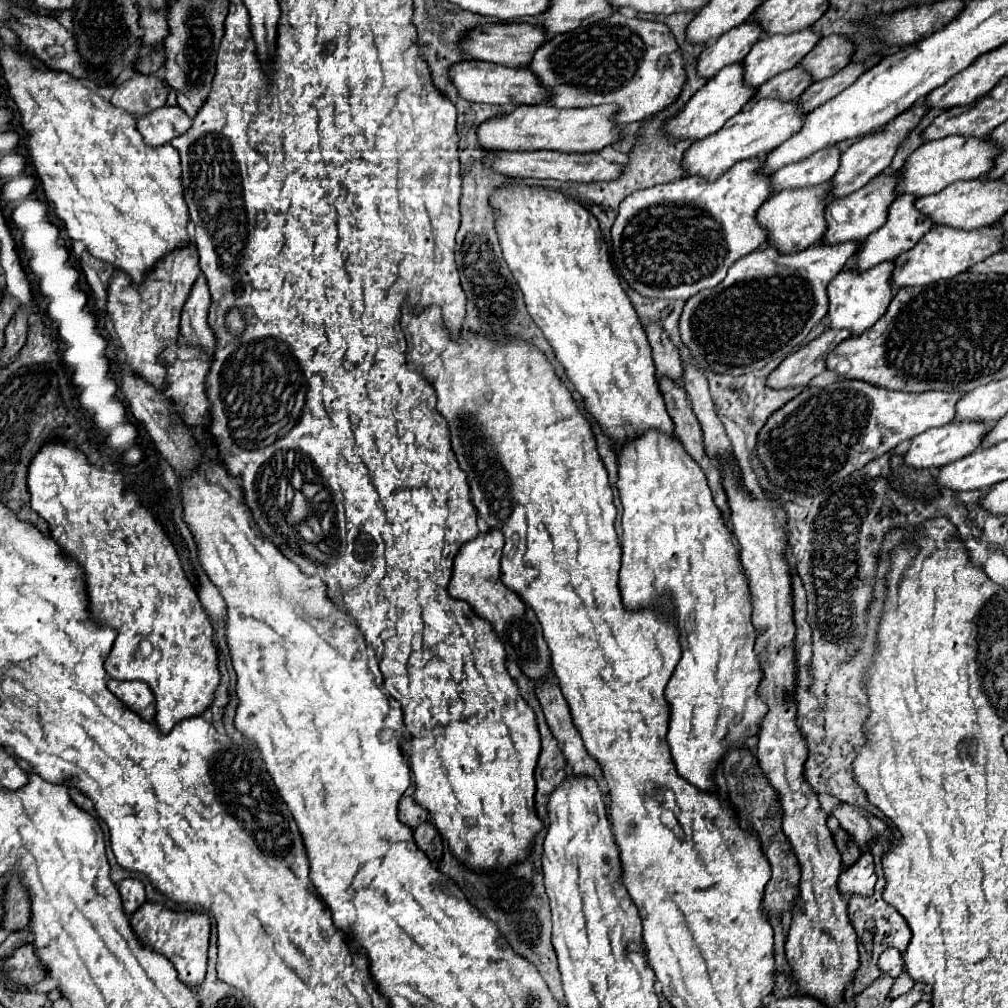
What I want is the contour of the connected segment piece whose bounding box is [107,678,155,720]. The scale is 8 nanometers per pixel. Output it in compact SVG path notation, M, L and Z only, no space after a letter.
M109 680L109 690L125 704L129 710L137 712L145 720L153 720L155 716L155 696L149 690L147 684L133 680L133 682L121 682L121 680Z

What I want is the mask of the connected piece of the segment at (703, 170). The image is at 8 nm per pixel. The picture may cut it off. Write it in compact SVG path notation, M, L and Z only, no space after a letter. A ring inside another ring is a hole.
M773 98L759 100L757 104L753 104L753 108L735 114L729 122L725 122L725 126L719 132L695 140L683 154L681 160L683 176L697 176L707 182L715 182L717 178L721 178L721 174L725 174L725 170L729 170L741 160L765 158L773 148L777 148L789 136L793 136L801 128L801 124L803 124L803 116L799 114L793 102L783 104L781 100L773 100Z

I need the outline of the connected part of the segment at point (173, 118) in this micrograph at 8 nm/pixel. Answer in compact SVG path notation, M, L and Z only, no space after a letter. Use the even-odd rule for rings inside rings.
M163 106L151 114L137 120L137 130L141 132L147 146L163 146L173 138L185 134L191 126L191 118L183 114L179 106Z

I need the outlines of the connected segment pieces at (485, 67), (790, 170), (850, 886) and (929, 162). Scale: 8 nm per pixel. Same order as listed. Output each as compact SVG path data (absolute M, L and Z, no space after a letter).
M461 60L449 66L449 80L455 84L457 94L471 102L499 104L499 106L519 106L519 104L537 104L545 102L547 90L543 90L541 82L529 72L529 68L509 68L501 64L489 64L481 60Z
M827 146L819 152L815 152L811 158L805 158L797 164L789 164L781 170L777 170L769 182L771 182L771 194L777 194L781 190L795 190L795 188L809 188L821 182L827 182L839 168L839 148Z
M863 852L861 858L839 876L839 890L841 894L861 894L869 896L875 890L877 874L875 874L875 862L871 852Z
M947 136L941 140L925 142L913 154L909 154L905 164L901 166L897 174L895 194L897 196L913 194L915 198L921 198L929 194L937 194L957 180L981 178L981 174L985 174L989 166L993 166L993 154L997 154L997 150L987 138L979 140L979 138L965 138L965 136Z

